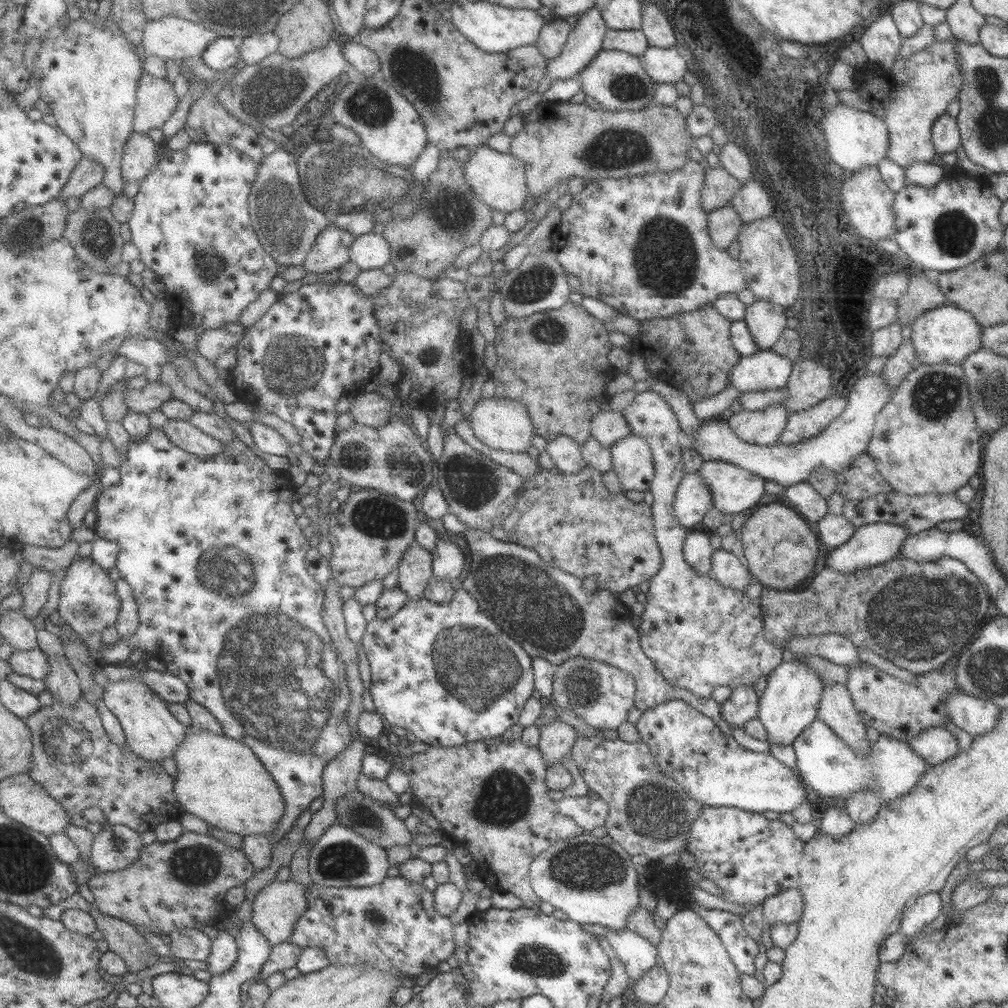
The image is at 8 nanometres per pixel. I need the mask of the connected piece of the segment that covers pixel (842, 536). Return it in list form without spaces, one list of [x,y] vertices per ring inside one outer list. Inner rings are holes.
[[[828,511],[813,524],[822,546],[829,550],[842,546],[855,532],[856,527],[844,515]]]

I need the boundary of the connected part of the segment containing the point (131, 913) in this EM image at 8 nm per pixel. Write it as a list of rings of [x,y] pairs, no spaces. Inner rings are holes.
[[[186,831],[174,842],[156,841],[144,846],[140,860],[126,868],[114,872],[100,872],[91,880],[90,888],[96,896],[96,904],[108,916],[115,916],[146,928],[154,935],[171,936],[175,930],[187,928],[203,929],[204,926],[220,927],[221,922],[232,913],[228,895],[237,886],[244,886],[257,874],[256,865],[245,850],[238,850],[227,842],[208,834]]]

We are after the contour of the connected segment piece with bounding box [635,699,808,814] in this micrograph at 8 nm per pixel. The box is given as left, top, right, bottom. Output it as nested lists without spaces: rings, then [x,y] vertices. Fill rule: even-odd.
[[[668,700],[654,708],[643,711],[635,725],[640,741],[651,747],[660,770],[676,782],[698,802],[708,806],[733,806],[748,812],[792,812],[794,808],[807,802],[806,785],[795,770],[784,765],[771,753],[755,752],[745,749],[731,736],[725,736],[712,719],[692,708],[683,700]]]

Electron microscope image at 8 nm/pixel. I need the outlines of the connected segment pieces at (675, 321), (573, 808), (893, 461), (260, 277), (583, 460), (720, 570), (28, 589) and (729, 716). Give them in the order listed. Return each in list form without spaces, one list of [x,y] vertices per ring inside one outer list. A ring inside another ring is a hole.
[[[712,304],[679,313],[677,316],[641,321],[641,333],[632,339],[632,352],[645,358],[648,371],[683,390],[691,404],[712,397],[728,387],[731,370],[742,357],[731,341],[731,320],[722,316]]]
[[[562,796],[559,802],[561,812],[569,817],[575,818],[576,822],[583,826],[586,832],[605,826],[606,819],[609,815],[609,804],[599,798],[592,796]]]
[[[921,364],[905,376],[894,389],[888,405],[877,415],[873,435],[866,452],[876,463],[878,472],[886,479],[892,491],[908,496],[925,494],[952,494],[958,488],[979,479],[982,451],[986,440],[976,426],[970,406],[964,369],[958,364]]]
[[[196,143],[187,150],[170,150],[163,147],[161,160],[153,172],[141,184],[141,191],[135,197],[136,210],[133,217],[130,219],[130,226],[132,230],[132,242],[140,248],[142,252],[141,261],[147,267],[155,271],[160,280],[166,284],[166,292],[168,298],[174,300],[176,304],[176,318],[180,327],[195,328],[200,336],[210,329],[225,328],[224,324],[228,322],[241,322],[244,311],[248,310],[252,303],[255,303],[261,294],[272,286],[272,280],[278,276],[280,263],[276,258],[266,251],[263,246],[260,235],[256,230],[253,223],[252,209],[251,209],[251,196],[255,190],[255,183],[260,176],[260,162],[256,162],[252,156],[244,154],[236,150],[236,148],[228,147],[227,145],[218,145],[214,143]]]
[[[568,435],[549,441],[547,452],[566,474],[580,474],[589,464],[581,442]]]
[[[716,549],[712,555],[712,576],[727,588],[746,593],[754,581],[748,568],[730,551]]]
[[[38,568],[24,585],[24,596],[26,606],[22,608],[22,613],[28,619],[36,623],[36,619],[42,615],[51,598],[52,583],[54,583],[54,573],[43,568]]]
[[[753,686],[733,689],[730,698],[721,704],[722,719],[732,729],[744,729],[744,725],[758,717],[759,698]]]

